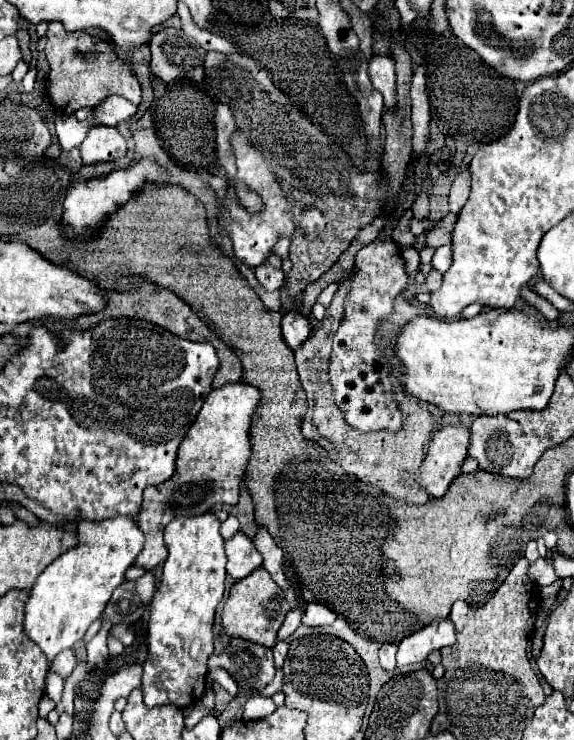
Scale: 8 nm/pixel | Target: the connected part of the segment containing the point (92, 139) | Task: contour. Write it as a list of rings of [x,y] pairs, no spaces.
[[[91,127],[81,143],[81,157],[85,165],[117,161],[127,155],[127,141],[115,127]]]

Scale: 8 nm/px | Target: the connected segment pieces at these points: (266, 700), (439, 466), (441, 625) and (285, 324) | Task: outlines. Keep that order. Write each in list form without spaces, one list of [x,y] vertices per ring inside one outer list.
[[[251,696],[245,704],[243,719],[246,721],[259,720],[273,713],[276,708],[271,697]]]
[[[443,425],[435,431],[427,455],[423,459],[421,471],[417,477],[407,475],[409,483],[419,483],[427,489],[431,497],[443,497],[455,477],[461,475],[461,465],[467,457],[469,449],[469,427],[457,425]]]
[[[449,619],[431,621],[423,629],[411,633],[399,643],[397,651],[397,667],[421,663],[427,659],[427,655],[435,649],[447,647],[455,643],[455,627]]]
[[[291,309],[281,319],[281,333],[283,333],[283,341],[287,343],[287,347],[295,351],[309,337],[311,327],[309,327],[309,321],[299,311]]]

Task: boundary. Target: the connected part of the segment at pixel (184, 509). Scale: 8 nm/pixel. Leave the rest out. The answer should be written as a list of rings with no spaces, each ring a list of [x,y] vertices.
[[[227,383],[213,389],[177,449],[175,473],[161,485],[147,487],[143,493],[143,507],[135,515],[135,523],[145,533],[143,551],[135,559],[135,567],[145,571],[155,569],[167,559],[163,529],[175,517],[203,515],[213,505],[237,505],[239,485],[245,475],[245,461],[249,461],[249,427],[251,413],[259,405],[259,391],[247,383]]]

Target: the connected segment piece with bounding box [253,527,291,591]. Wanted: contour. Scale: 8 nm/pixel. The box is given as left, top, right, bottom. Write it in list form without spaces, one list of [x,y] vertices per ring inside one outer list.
[[[265,527],[259,529],[257,537],[253,539],[255,547],[259,549],[259,553],[263,555],[263,567],[269,571],[271,579],[283,589],[289,591],[291,585],[283,573],[283,551],[277,547],[277,543],[273,541],[273,537],[269,535],[269,531]]]

